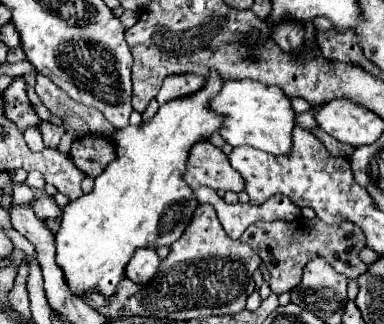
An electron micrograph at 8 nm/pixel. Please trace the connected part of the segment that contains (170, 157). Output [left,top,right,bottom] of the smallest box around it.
[56,71,222,297]

